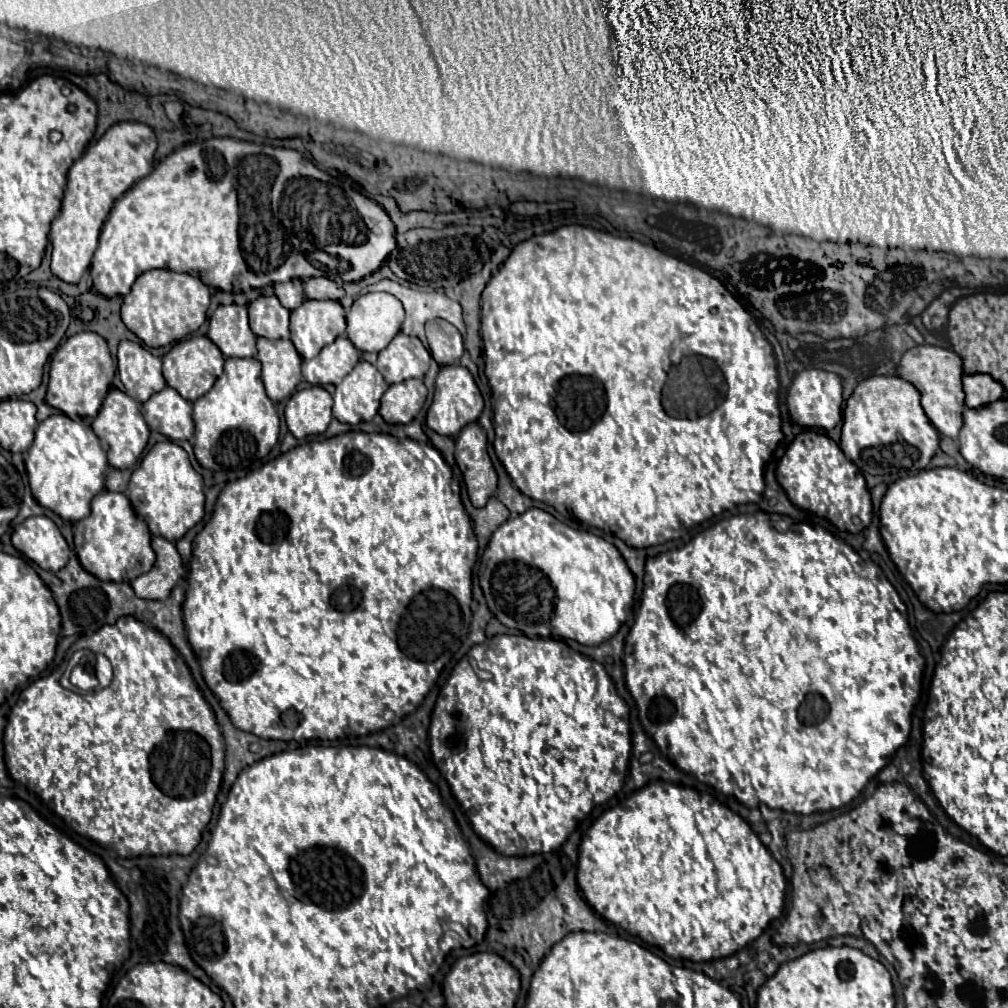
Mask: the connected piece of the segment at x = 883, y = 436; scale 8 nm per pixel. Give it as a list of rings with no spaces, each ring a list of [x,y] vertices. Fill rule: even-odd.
[[[868,377],[846,401],[840,449],[862,473],[916,475],[930,463],[938,443],[940,433],[920,407],[920,393],[900,377]]]

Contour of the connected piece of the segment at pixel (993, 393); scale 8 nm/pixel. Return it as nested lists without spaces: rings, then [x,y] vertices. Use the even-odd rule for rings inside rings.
[[[964,375],[962,377],[962,385],[964,385],[964,405],[966,407],[982,407],[988,405],[990,401],[998,401],[1004,393],[1004,387],[994,381],[990,375]]]

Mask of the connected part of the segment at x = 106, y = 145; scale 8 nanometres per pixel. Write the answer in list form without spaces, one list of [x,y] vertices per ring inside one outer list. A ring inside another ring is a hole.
[[[120,121],[112,125],[86,153],[74,161],[68,171],[68,185],[62,199],[60,215],[52,223],[52,273],[66,283],[78,283],[82,273],[90,267],[92,255],[98,245],[100,227],[106,221],[114,201],[128,191],[138,179],[152,171],[154,151],[158,147],[154,129],[136,123]]]

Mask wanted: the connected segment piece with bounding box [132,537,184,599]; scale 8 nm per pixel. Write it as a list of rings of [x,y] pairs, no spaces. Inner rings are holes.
[[[152,537],[152,549],[156,553],[154,567],[132,581],[132,589],[140,599],[166,599],[184,575],[182,559],[172,541],[164,537]]]

